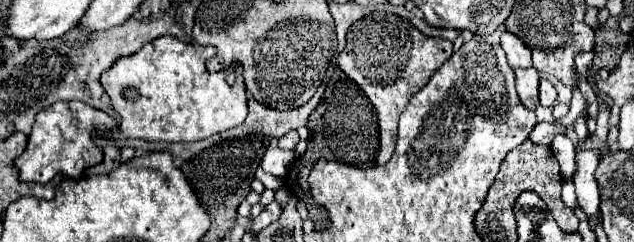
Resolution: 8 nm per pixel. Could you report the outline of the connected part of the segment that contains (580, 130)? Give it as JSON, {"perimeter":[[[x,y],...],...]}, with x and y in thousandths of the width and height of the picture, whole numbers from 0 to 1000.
{"perimeter":[[[921,471],[915,479],[913,492],[909,496],[907,504],[907,550],[910,558],[912,599],[913,599],[913,620],[910,624],[910,632],[916,632],[916,624],[923,616],[921,591],[926,562],[929,558],[924,500],[926,500],[926,475]]]}

